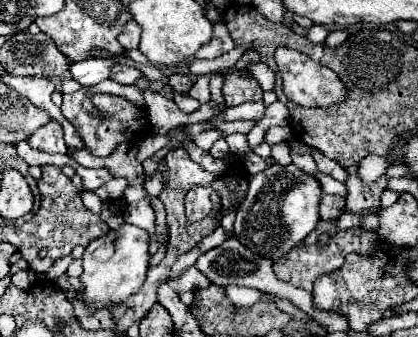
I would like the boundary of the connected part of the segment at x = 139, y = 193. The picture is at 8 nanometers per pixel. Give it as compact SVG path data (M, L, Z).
M123 142L107 158L97 158L85 150L77 150L77 154L71 154L71 156L85 168L105 168L111 172L113 178L125 178L129 182L129 188L125 190L125 200L137 202L147 198L147 192L143 188L145 174L143 174L141 162L137 162L137 152L139 152L137 144Z

